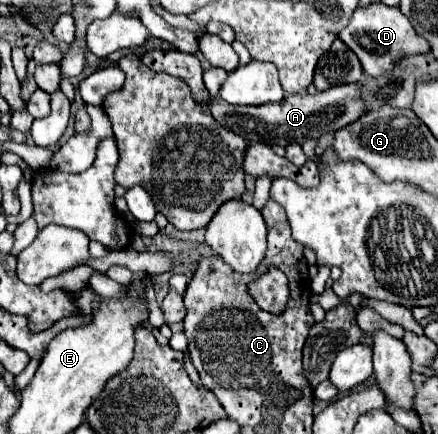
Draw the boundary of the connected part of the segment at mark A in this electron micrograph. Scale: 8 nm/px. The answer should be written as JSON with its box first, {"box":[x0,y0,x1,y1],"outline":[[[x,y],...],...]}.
{"box":[208,85,364,145],"outline":[[[338,85],[336,89],[328,89],[316,95],[288,95],[278,103],[264,105],[230,105],[220,97],[212,97],[208,101],[208,109],[212,117],[234,131],[236,135],[258,141],[266,145],[290,145],[304,143],[306,139],[318,139],[326,131],[338,131],[350,123],[354,123],[364,113],[364,103],[360,101],[360,85]]]}

